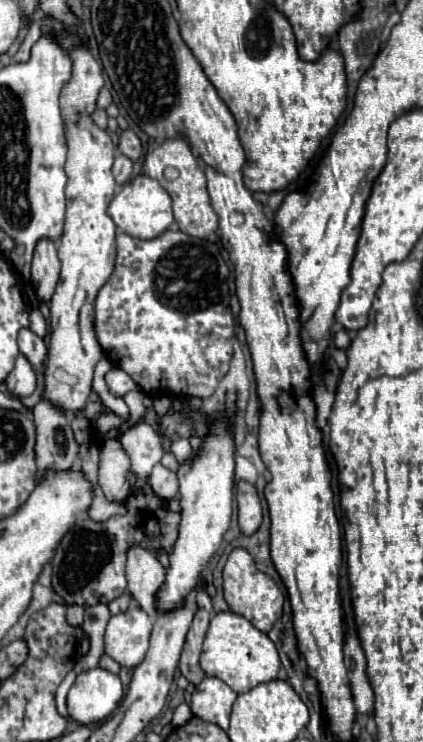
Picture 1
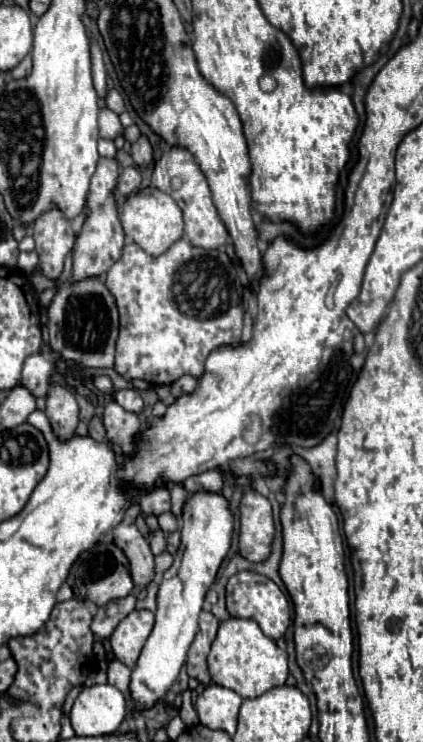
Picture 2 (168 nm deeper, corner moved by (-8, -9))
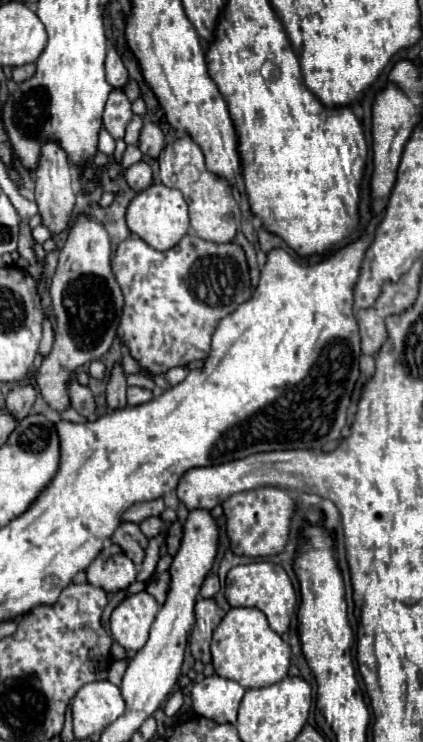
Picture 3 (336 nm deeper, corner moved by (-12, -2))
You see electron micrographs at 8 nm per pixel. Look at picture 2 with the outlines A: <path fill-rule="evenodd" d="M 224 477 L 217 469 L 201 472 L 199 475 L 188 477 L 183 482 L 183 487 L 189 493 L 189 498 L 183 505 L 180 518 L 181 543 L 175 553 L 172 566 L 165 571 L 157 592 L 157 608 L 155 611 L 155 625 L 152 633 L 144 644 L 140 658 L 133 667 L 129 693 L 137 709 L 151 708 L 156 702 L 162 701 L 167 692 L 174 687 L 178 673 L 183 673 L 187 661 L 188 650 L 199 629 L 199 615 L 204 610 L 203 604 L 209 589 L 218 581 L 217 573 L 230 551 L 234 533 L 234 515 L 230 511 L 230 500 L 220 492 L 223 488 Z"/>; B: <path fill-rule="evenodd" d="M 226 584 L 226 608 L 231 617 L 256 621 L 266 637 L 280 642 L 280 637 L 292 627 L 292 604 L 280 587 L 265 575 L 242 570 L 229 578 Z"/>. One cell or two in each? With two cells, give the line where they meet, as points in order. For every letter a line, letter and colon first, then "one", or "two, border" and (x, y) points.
A: two, border (219, 492), (217, 490), (201, 489), (189, 494)
B: one

